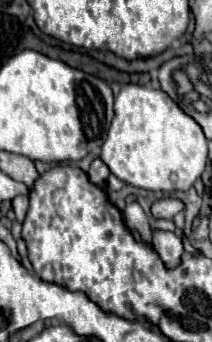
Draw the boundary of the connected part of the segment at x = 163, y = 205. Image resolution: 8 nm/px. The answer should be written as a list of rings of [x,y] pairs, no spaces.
[[[161,198],[157,202],[153,202],[151,212],[155,218],[173,218],[177,212],[181,212],[185,208],[185,204],[177,198]]]

